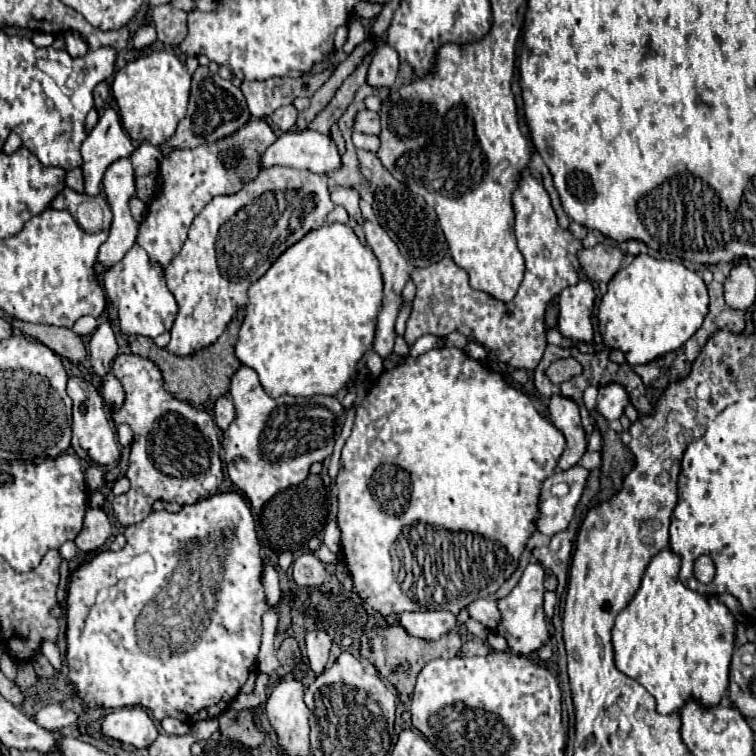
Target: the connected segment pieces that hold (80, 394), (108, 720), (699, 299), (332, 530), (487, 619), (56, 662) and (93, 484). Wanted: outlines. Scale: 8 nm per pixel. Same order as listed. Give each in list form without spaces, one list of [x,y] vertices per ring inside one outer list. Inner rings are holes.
[[[72,376],[68,380],[68,396],[74,402],[74,420],[72,420],[72,448],[78,454],[78,458],[86,460],[86,462],[94,462],[94,464],[112,464],[114,460],[118,460],[120,450],[118,450],[118,440],[116,440],[116,432],[114,426],[110,422],[110,418],[106,416],[104,410],[104,400],[98,392],[98,388],[94,388],[90,382],[86,382],[84,378]]]
[[[140,706],[110,712],[102,722],[102,734],[136,748],[148,748],[158,738],[152,718]]]
[[[640,254],[610,280],[608,292],[600,300],[598,322],[604,344],[622,350],[626,360],[638,366],[678,350],[702,326],[706,312],[708,290],[694,270]]]
[[[330,520],[328,526],[324,528],[324,540],[322,540],[332,552],[340,550],[340,528],[336,524],[336,520]]]
[[[478,598],[476,602],[470,602],[466,610],[470,612],[470,618],[482,622],[490,630],[494,630],[500,620],[500,612],[496,608],[496,602],[490,598]]]
[[[46,640],[42,644],[42,653],[49,660],[55,670],[61,670],[63,666],[63,658],[60,655],[58,648],[52,642]]]
[[[90,466],[86,470],[86,484],[88,488],[94,492],[94,490],[100,490],[104,486],[104,472],[98,468],[98,466]]]

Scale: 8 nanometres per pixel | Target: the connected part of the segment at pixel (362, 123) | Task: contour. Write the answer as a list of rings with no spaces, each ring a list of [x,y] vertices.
[[[366,108],[358,110],[354,118],[354,130],[362,134],[380,134],[380,116],[376,112],[370,112]]]

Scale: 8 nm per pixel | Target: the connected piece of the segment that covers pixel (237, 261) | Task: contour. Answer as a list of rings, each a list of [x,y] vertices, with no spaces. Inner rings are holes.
[[[286,166],[262,168],[258,178],[248,182],[240,192],[212,198],[212,202],[194,218],[178,258],[174,258],[166,268],[166,284],[178,304],[178,314],[174,326],[170,328],[172,340],[166,348],[178,356],[190,356],[210,346],[226,330],[236,310],[248,302],[250,284],[264,276],[282,252],[300,242],[308,232],[322,228],[326,216],[332,210],[334,204],[330,200],[326,174],[314,174],[310,170],[296,170]]]

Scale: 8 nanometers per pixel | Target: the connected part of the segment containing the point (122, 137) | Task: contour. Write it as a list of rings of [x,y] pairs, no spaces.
[[[106,108],[82,144],[84,192],[90,196],[100,194],[100,182],[106,168],[120,158],[128,158],[132,152],[134,144],[122,128],[120,116],[112,108]]]

